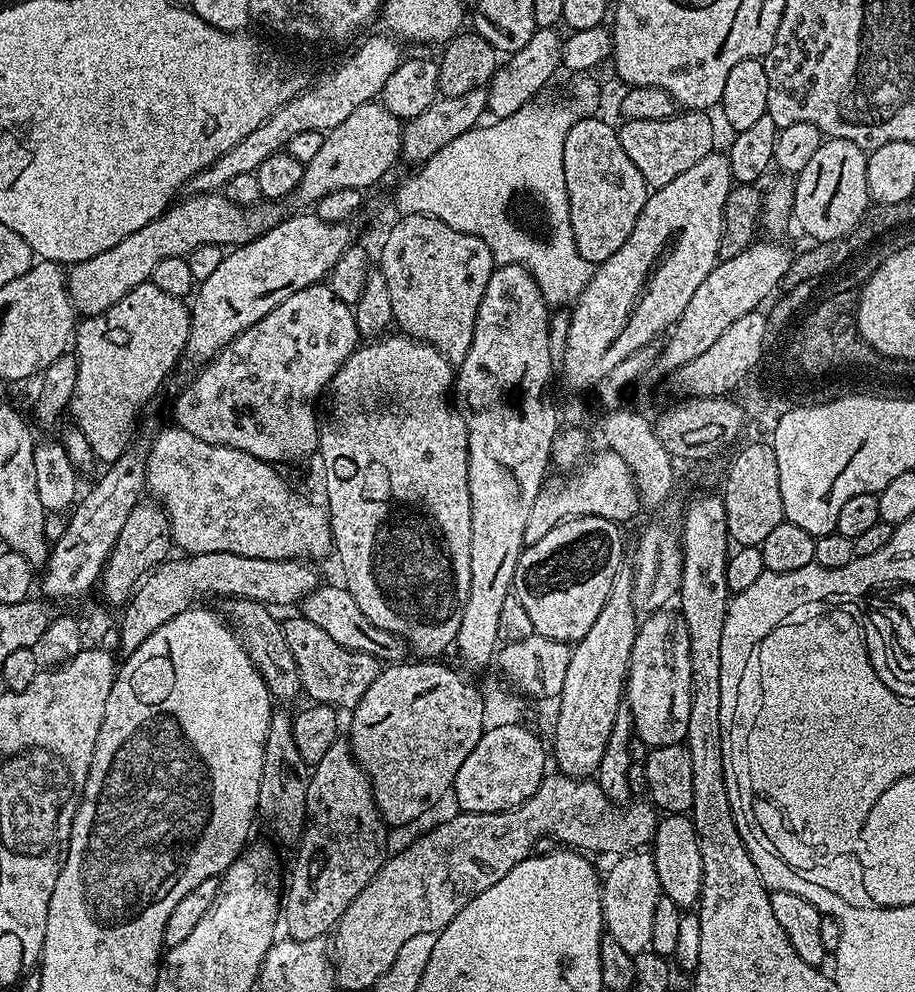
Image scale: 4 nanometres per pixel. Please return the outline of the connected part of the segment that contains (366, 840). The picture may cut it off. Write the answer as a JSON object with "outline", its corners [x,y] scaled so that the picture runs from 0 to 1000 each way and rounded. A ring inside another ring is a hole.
{"outline":[[[368,744],[356,756],[352,768],[341,775],[334,792],[334,825],[332,840],[322,856],[323,868],[319,871],[319,884],[314,884],[313,898],[308,903],[308,935],[316,948],[348,948],[357,945],[366,936],[374,921],[400,897],[400,893],[413,881],[426,862],[424,856],[425,832],[415,824],[409,808],[407,789],[396,772],[385,760],[379,745]]]}

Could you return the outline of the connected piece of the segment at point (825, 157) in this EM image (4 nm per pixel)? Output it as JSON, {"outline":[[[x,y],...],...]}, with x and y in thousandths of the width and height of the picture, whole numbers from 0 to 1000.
{"outline":[[[902,140],[868,181],[866,218],[887,244],[920,240],[939,226],[951,207],[946,188],[949,154],[933,143]]]}

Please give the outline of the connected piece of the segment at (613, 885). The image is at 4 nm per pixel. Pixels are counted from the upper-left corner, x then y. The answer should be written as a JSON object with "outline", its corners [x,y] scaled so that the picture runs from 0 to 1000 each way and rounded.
{"outline":[[[696,857],[681,860],[669,871],[664,880],[659,880],[656,892],[656,908],[663,943],[680,954],[689,963],[709,959],[710,938],[715,934],[715,913],[719,913],[722,905],[721,890],[715,873],[711,858]]]}

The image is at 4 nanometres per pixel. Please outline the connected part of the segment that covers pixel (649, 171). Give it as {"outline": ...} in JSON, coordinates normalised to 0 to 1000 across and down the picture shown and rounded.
{"outline":[[[748,111],[723,123],[706,123],[705,121],[682,121],[675,129],[680,143],[680,151],[693,167],[697,167],[697,175],[707,183],[709,191],[716,192],[728,188],[728,183],[737,183],[741,175],[754,171],[766,159],[772,159],[780,152],[778,145],[783,141],[783,129],[773,112]]]}

